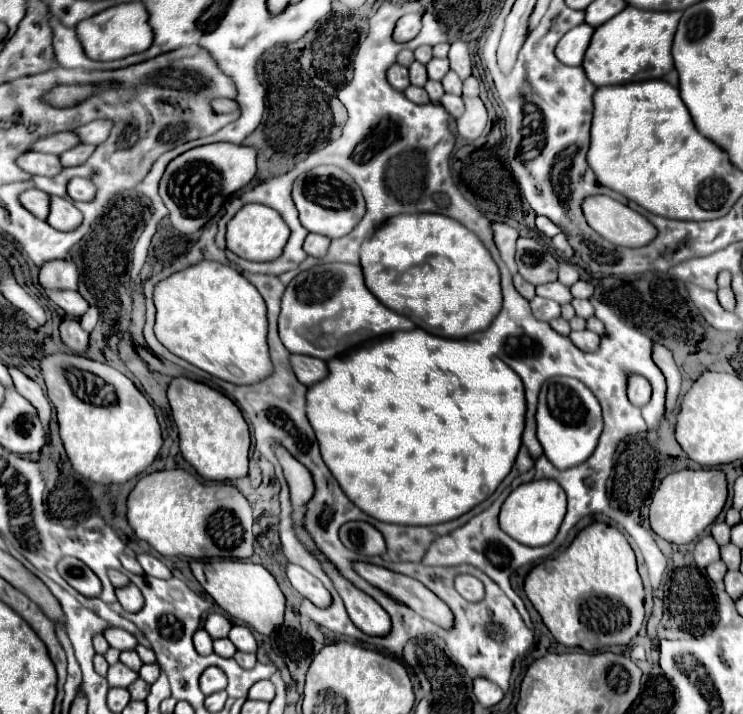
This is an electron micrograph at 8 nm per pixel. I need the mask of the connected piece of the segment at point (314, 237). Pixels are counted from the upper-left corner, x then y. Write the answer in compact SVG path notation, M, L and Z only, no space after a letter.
M309 234L305 238L305 244L303 244L303 250L313 256L313 258L323 258L327 254L327 248L329 248L331 240L323 234Z

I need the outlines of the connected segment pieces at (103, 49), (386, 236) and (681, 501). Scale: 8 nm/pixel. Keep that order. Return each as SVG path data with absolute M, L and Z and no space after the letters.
M125 2L125 4L111 6L95 16L79 22L79 26L75 30L79 34L85 54L91 60L119 60L119 58L125 58L131 54L145 52L151 46L153 32L151 32L151 26L147 20L149 20L149 16L147 16L147 8L143 8L143 2Z
M403 214L403 216L393 216L391 220L383 222L367 240L363 240L361 244L361 268L363 268L363 276L365 276L365 284L371 290L371 294L385 304L387 308L399 312L401 316L407 316L411 322L415 322L415 326L435 334L435 336L443 336L443 338L463 338L469 336L473 332L479 332L483 328L487 328L491 324L491 320L499 314L501 310L501 284L499 284L499 268L493 262L491 254L487 252L487 248L483 246L483 242L467 228L463 228L463 224L459 224L457 220L449 220L443 214Z
M681 470L671 472L663 478L655 490L649 506L651 530L671 544L693 542L699 532L703 532L717 514L723 510L727 500L727 480L721 470Z

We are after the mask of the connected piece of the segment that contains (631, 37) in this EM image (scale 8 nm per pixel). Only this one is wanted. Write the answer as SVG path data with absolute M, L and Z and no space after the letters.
M627 6L615 18L595 28L593 40L583 60L583 70L595 86L615 86L627 82L663 78L673 70L671 44L681 12L651 12Z

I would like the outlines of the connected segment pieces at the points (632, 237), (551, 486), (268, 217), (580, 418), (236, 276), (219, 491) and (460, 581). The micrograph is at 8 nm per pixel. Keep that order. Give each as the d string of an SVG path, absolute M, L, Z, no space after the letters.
M587 196L581 208L587 224L613 244L639 248L649 244L657 234L655 226L647 218L609 196Z
M551 478L531 480L531 482L517 486L507 496L507 500L501 506L499 526L503 532L511 534L517 542L521 542L525 546L545 546L557 536L557 530L565 516L565 506L567 506L565 492L555 480L551 480Z
M247 204L227 224L227 248L241 258L253 262L269 262L283 252L289 234L291 230L285 224L285 220L279 216L279 212L275 212L265 204Z
M553 376L543 384L539 392L535 420L537 420L537 440L541 442L545 456L559 470L579 466L581 462L585 462L593 454L603 430L601 406L595 394L579 380L565 376Z
M201 260L161 280L153 290L153 302L157 310L155 336L175 356L231 384L255 384L271 374L267 350L267 308L257 288L235 268L213 260Z
M161 470L143 476L127 498L127 520L139 540L151 544L163 556L187 558L251 558L253 554L253 514L247 498L231 484L203 484L187 470Z
M461 574L455 578L455 588L457 592L469 600L469 602L479 602L483 596L485 596L485 590L483 590L483 584L475 578L475 576L469 576L469 574Z

